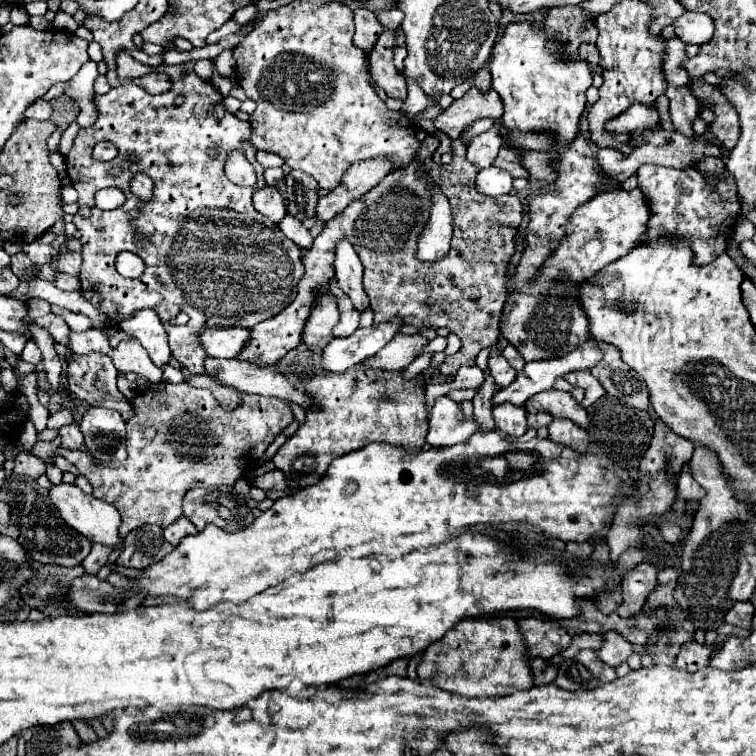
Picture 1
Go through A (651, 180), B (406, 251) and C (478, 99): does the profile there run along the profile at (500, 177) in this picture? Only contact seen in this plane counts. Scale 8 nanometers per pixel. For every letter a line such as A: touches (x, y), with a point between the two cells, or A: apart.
A: apart
B: touches (485, 193)
C: apart

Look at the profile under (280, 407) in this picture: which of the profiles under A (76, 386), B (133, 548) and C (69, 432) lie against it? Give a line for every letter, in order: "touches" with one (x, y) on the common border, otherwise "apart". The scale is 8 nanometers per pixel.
A: touches (131, 411)
B: touches (140, 526)
C: touches (70, 448)

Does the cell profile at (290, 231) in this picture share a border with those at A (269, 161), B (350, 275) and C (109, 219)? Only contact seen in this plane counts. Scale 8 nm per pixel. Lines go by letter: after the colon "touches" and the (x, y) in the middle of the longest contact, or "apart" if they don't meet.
A: apart
B: apart
C: touches (287, 237)

